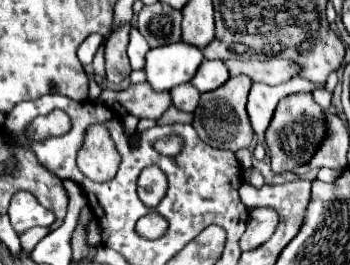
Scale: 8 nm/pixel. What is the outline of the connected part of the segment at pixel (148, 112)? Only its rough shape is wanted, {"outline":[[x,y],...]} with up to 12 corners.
{"outline":[[150,83],[126,91],[102,91],[100,103],[122,103],[138,119],[160,119],[172,105],[170,93]]}

